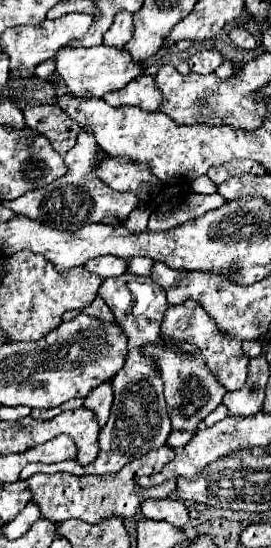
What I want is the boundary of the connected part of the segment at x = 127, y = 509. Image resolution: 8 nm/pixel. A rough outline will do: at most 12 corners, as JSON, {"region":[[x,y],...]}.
{"region":[[167,446],[103,476],[33,474],[25,482],[41,518],[135,518],[141,502],[165,498],[137,476],[161,472]]}

